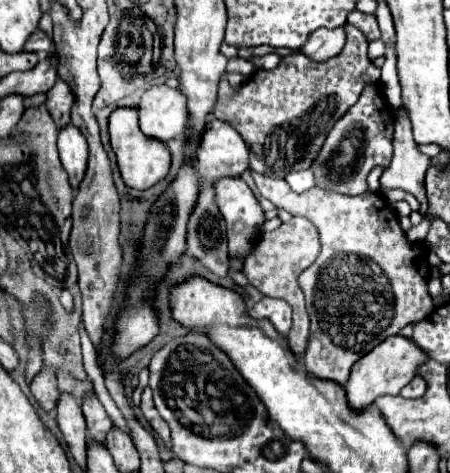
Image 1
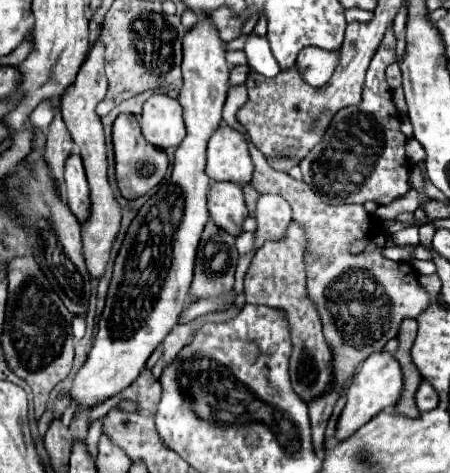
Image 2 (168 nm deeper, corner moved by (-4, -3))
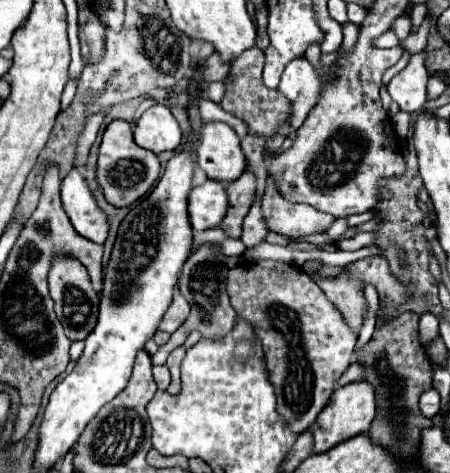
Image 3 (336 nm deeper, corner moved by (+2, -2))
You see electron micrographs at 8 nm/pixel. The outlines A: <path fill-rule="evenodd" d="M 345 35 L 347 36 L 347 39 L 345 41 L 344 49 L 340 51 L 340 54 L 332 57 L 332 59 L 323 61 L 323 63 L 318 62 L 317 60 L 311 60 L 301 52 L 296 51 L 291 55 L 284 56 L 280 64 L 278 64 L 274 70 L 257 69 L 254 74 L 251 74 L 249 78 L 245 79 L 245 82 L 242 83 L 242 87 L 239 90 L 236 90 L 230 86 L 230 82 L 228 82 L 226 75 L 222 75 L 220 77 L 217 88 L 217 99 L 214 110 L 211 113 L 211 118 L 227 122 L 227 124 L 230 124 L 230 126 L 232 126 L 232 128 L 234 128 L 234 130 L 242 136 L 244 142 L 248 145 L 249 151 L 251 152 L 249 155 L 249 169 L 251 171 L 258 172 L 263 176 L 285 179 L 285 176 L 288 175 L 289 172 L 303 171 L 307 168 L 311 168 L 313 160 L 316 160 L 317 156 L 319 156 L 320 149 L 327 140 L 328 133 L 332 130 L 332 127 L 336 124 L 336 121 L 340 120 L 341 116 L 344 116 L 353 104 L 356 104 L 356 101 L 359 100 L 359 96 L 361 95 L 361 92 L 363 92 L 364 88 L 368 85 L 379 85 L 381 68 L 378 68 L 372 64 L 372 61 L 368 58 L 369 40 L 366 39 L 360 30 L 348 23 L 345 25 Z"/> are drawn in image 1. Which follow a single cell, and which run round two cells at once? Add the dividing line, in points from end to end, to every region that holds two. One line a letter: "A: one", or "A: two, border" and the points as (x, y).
A: one

